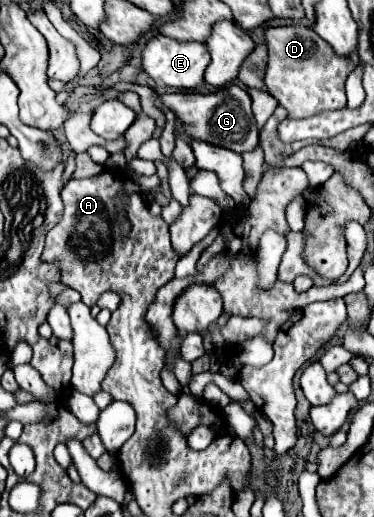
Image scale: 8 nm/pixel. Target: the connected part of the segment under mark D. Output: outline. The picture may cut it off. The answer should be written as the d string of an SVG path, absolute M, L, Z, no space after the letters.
M304 25L266 27L264 39L268 47L264 85L280 107L288 111L288 117L304 119L320 111L346 107L344 81L356 69L356 63L350 57L340 59L340 55L336 55L336 51L332 51L324 39Z

